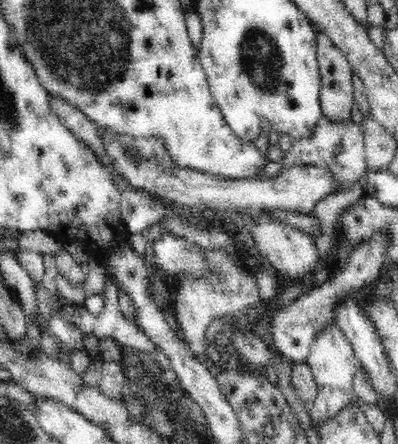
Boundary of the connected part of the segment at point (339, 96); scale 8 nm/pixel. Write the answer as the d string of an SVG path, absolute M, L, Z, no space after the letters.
M322 33L317 35L317 56L322 78L320 100L323 115L344 122L351 116L355 105L351 65L345 53Z

